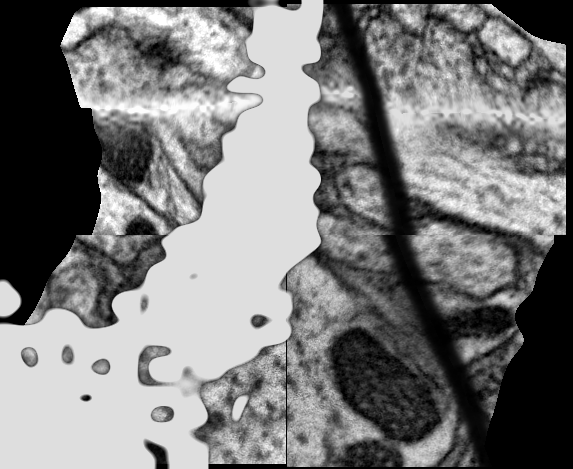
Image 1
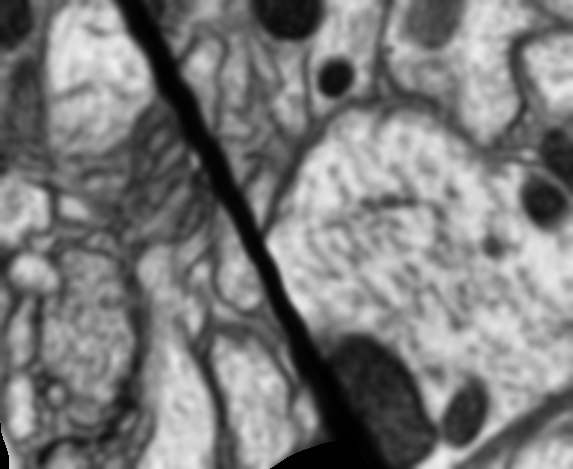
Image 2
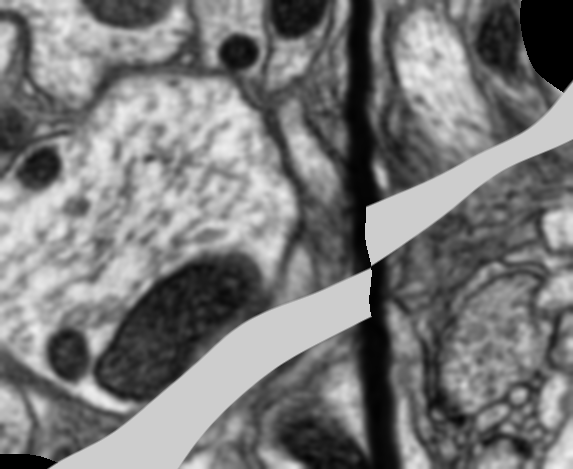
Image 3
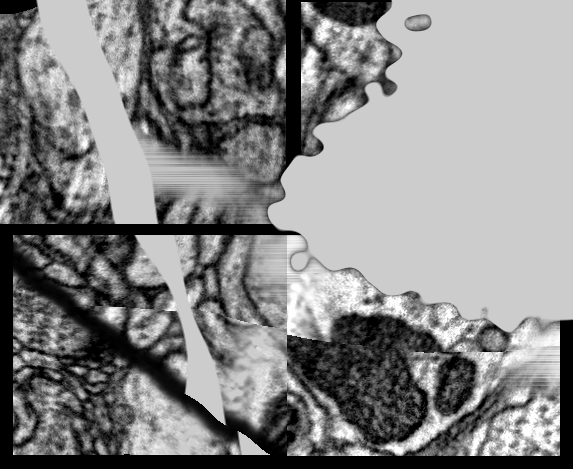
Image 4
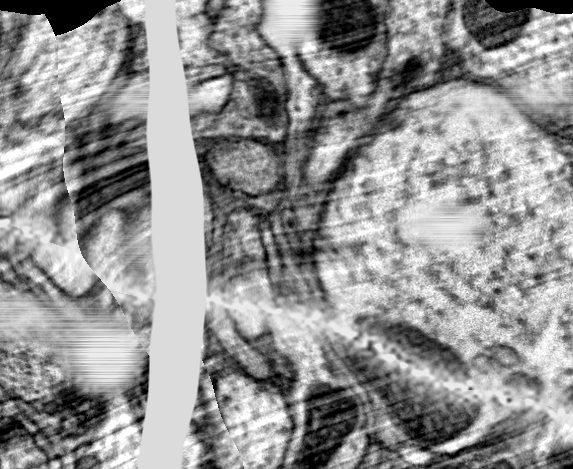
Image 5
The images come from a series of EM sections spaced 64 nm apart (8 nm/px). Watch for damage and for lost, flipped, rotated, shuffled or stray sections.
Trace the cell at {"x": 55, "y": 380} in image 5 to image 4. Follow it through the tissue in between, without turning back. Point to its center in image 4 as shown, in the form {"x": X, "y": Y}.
{"x": 37, "y": 304}

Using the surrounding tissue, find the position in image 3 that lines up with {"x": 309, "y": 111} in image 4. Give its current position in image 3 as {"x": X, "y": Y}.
{"x": 321, "y": 98}

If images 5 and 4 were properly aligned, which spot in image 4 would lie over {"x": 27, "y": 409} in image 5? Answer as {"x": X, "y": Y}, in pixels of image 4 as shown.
{"x": 47, "y": 358}

